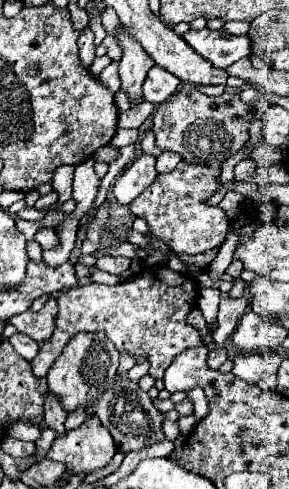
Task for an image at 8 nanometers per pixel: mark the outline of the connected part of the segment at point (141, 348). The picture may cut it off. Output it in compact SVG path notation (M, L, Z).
M150 266L136 274L132 280L122 280L116 286L90 284L76 286L58 296L58 318L52 338L40 344L38 356L30 362L32 372L38 378L46 378L48 370L62 354L66 342L70 342L78 332L106 332L120 352L130 352L136 356L136 362L150 362L148 374L154 380L160 380L166 366L186 348L202 344L198 328L186 322L188 314L196 306L198 282L182 272L170 270L164 266Z

